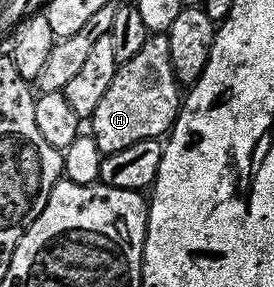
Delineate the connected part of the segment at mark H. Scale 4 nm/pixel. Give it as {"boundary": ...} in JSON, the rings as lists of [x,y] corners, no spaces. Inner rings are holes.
{"boundary":[[[150,33],[145,39],[143,48],[139,48],[139,52],[131,56],[131,60],[118,65],[115,80],[111,80],[111,88],[107,88],[103,100],[99,100],[99,104],[95,107],[91,119],[91,125],[93,125],[91,133],[95,144],[99,144],[99,152],[104,156],[128,148],[138,140],[151,140],[168,135],[173,128],[173,122],[177,119],[177,111],[180,110],[182,101],[183,94],[171,68],[171,44],[168,33]]]}

